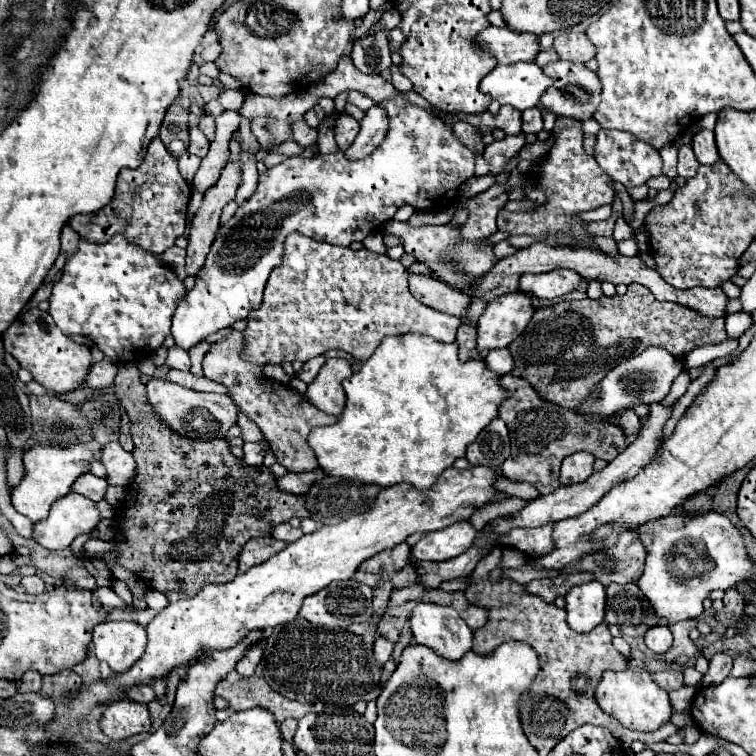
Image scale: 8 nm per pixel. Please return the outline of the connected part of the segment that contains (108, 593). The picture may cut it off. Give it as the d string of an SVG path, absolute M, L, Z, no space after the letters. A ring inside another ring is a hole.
M95 588L93 596L103 608L125 608L125 602L113 592L113 588Z

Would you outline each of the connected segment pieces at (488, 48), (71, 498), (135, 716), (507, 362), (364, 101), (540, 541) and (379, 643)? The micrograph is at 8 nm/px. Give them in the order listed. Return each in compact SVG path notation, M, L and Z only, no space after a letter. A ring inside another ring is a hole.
M489 26L481 30L475 38L475 46L483 52L489 52L497 64L513 64L513 62L533 62L539 52L537 36L517 34L509 28Z
M69 492L51 504L49 516L33 524L33 540L49 550L65 550L83 532L91 532L99 524L95 502Z
M123 698L105 708L99 726L109 738L123 740L133 734L149 732L151 718L149 718L147 706Z
M503 348L503 350L495 350L495 352L489 352L489 354L485 356L483 362L487 364L487 368L489 368L491 372L497 372L499 376L509 374L511 368L513 368L513 364L511 364L511 354L507 352L507 348Z
M355 90L347 92L347 102L351 102L351 104L359 106L361 110L369 110L369 108L375 104L371 98L367 98L365 94L361 94L361 92L355 92Z
M555 522L537 526L537 528L513 528L507 534L499 536L499 544L513 546L513 548L525 552L527 556L539 558L539 556L549 554L555 548L553 528L555 528Z
M377 636L375 640L375 648L373 648L373 654L375 654L375 660L379 666L383 666L389 658L391 658L391 650L393 650L393 642Z

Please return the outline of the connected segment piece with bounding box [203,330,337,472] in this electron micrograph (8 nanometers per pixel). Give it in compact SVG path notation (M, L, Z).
M233 330L221 342L211 344L211 350L205 354L203 360L203 374L229 390L229 398L233 400L237 410L259 426L281 466L285 466L289 472L317 470L317 460L311 448L307 446L307 436L311 428L333 424L337 418L315 408L295 388L287 388L281 382L265 378L263 368L259 364L253 364L243 358L243 346L245 346L245 332L241 330Z

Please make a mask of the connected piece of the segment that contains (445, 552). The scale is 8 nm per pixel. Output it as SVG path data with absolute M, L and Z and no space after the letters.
M461 520L445 530L437 530L421 538L411 548L411 554L417 562L443 562L463 554L473 544L475 534L477 530L467 520Z

